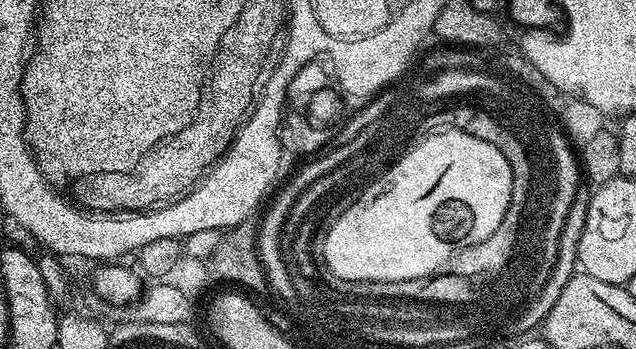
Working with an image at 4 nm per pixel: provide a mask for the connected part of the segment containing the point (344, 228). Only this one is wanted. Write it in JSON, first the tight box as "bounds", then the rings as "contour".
{"bounds":[322,129,512,281],"contour":[[[445,129],[441,131],[439,139],[429,143],[427,147],[422,148],[416,156],[408,160],[400,168],[400,172],[392,172],[392,180],[384,180],[380,186],[382,194],[375,193],[373,198],[364,204],[355,202],[348,207],[346,211],[332,224],[327,238],[324,240],[324,252],[322,259],[326,266],[336,276],[340,276],[345,281],[412,281],[414,279],[427,279],[431,275],[436,275],[443,269],[445,261],[449,259],[450,254],[457,249],[468,248],[474,240],[485,238],[491,228],[496,228],[505,218],[505,213],[509,210],[510,197],[512,196],[512,168],[508,160],[492,144],[484,140],[476,140],[476,136],[467,134],[464,130]]]}

